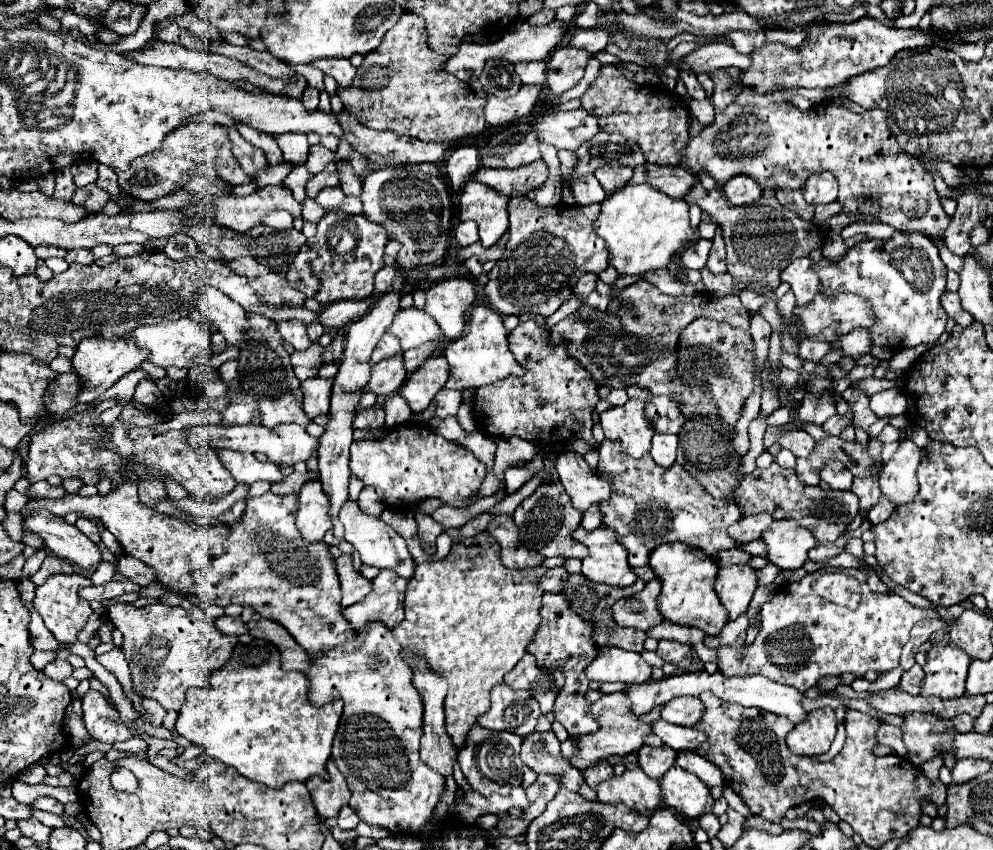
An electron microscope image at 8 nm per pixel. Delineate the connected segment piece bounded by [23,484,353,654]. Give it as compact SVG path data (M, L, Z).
M123 484L107 496L85 498L69 494L61 500L43 498L29 502L23 516L35 508L45 508L57 516L75 512L83 518L103 518L123 552L153 568L157 580L169 590L183 596L197 596L221 608L229 604L251 606L263 618L289 628L289 634L309 654L327 652L351 640L353 628L349 628L349 622L341 616L341 588L335 558L331 558L325 542L305 544L297 532L297 492L285 496L267 492L249 498L245 514L231 526L193 526L153 512L139 502L135 484Z

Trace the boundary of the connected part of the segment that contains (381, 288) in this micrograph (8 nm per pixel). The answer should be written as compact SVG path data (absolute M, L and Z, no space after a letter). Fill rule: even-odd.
M383 266L377 274L375 274L375 290L377 292L387 292L391 288L391 282L395 278L395 268L393 266Z

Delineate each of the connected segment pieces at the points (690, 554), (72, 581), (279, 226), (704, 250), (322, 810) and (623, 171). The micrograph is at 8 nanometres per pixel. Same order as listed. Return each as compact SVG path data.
M669 542L653 550L649 566L663 586L659 594L659 612L663 620L681 626L695 626L709 636L721 632L729 618L713 588L713 580L717 576L719 566L709 558L709 554L701 552L699 548L689 548L683 542Z
M53 574L35 592L33 608L39 612L39 616L43 618L45 626L53 632L53 636L63 644L65 642L77 642L77 634L83 630L87 618L93 612L89 602L81 600L77 594L79 588L85 588L85 586L91 586L91 580L81 576L81 574Z
M277 210L277 212L269 212L265 218L265 226L273 228L273 230L291 230L293 228L293 218L289 216L289 212Z
M699 240L693 248L689 248L683 254L683 258L681 258L683 260L683 266L685 268L691 268L691 270L701 270L707 264L709 248L711 248L711 242L709 240Z
M333 760L327 762L327 774L329 774L327 780L321 776L313 776L305 782L305 786L309 788L309 794L313 798L317 812L323 818L335 818L339 814L341 806L345 806L349 802L351 790L345 782L345 776L337 770Z
M601 166L595 172L595 178L603 184L603 190L607 194L613 194L615 190L619 190L621 186L625 186L633 176L633 170L627 166L621 168L613 168L613 166Z

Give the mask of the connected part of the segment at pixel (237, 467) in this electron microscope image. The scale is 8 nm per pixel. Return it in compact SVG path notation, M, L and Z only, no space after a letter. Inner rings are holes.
M221 450L219 452L221 462L225 468L233 474L237 482L253 484L257 480L267 480L267 482L281 482L283 476L273 462L259 462L251 452L233 452L233 450Z

